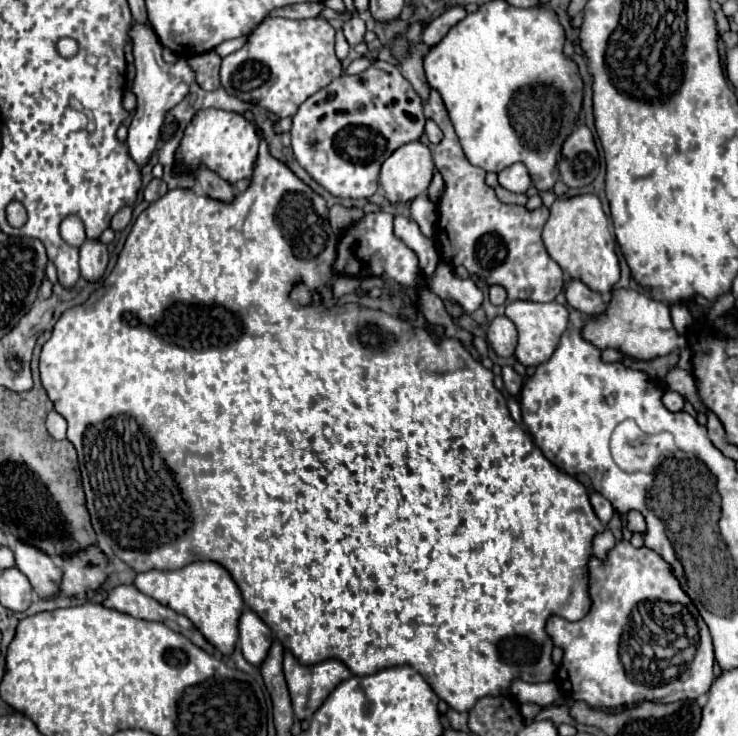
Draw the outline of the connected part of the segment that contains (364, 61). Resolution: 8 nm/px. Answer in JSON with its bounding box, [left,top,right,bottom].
[344,56,374,75]

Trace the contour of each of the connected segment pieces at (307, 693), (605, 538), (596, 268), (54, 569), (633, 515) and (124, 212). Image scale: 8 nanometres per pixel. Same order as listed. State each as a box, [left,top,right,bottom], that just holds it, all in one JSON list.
[[284,651,350,719],[592,529,616,561],[542,193,620,295],[14,539,62,599],[626,511,646,535],[112,207,132,231]]

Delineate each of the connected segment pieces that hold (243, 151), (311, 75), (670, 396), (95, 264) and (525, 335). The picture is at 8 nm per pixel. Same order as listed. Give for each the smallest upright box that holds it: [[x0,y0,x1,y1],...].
[[178,109,260,183],[220,17,342,117],[662,389,684,411],[80,241,108,281],[506,301,568,365]]

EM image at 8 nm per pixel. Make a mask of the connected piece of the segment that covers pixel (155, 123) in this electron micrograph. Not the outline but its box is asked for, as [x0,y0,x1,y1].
[126,25,194,167]

